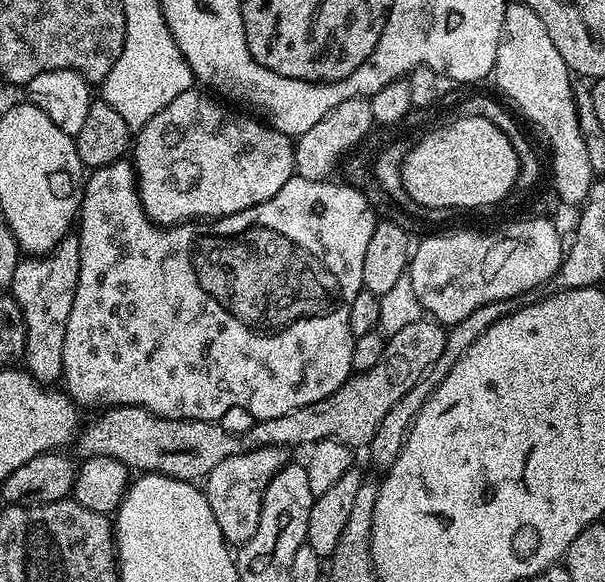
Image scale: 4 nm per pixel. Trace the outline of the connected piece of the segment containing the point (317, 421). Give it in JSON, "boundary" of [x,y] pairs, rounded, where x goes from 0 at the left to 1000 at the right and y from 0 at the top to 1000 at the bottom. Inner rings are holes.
{"boundary":[[[698,545],[683,558],[663,565],[651,576],[641,577],[631,612],[626,613],[623,627],[613,634],[585,643],[554,675],[534,682],[534,689],[521,689],[514,696],[501,696],[501,703],[488,703],[468,716],[453,720],[433,720],[420,725],[413,741],[400,747],[383,747],[375,735],[365,734],[359,723],[329,723],[327,720],[278,720],[263,716],[235,699],[183,699],[165,708],[167,720],[147,727],[132,735],[124,749],[124,770],[134,789],[164,785],[190,785],[220,813],[245,813],[248,816],[274,816],[284,823],[311,823],[314,826],[337,825],[340,816],[362,799],[375,785],[388,785],[403,775],[420,775],[425,768],[483,768],[509,770],[519,761],[531,761],[537,754],[552,754],[555,761],[565,761],[585,771],[608,770],[613,751],[620,751],[620,737],[626,737],[626,723],[633,715],[693,655],[706,639],[716,632],[719,620],[726,620],[726,607],[732,607],[736,591],[737,564],[731,557],[709,545]]]}

